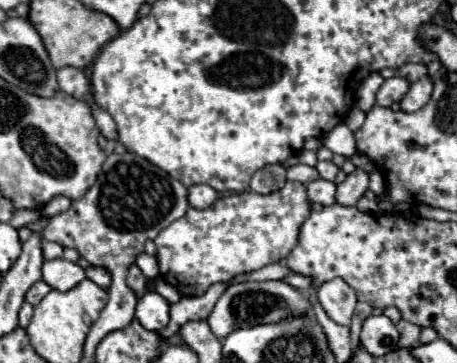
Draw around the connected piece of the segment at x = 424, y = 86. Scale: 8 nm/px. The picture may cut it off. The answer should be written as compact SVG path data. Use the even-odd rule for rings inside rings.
M428 74L422 76L420 80L412 82L412 84L410 84L410 90L408 90L406 96L400 100L400 108L402 108L404 112L416 112L416 110L420 110L420 108L430 100L432 88L434 88L434 84L432 84L432 78L430 78Z

